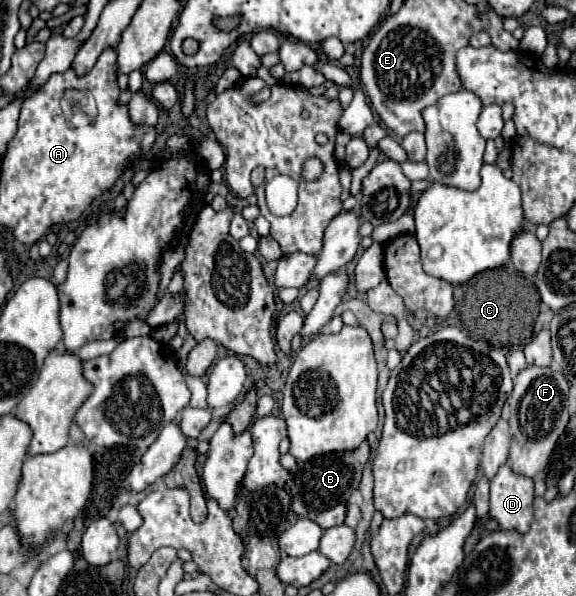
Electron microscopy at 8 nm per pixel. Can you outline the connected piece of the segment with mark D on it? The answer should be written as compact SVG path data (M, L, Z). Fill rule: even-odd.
M505 462L495 474L495 478L491 480L491 512L489 514L493 516L493 520L499 522L503 530L515 528L519 532L527 532L533 520L533 480L513 472L509 462Z

